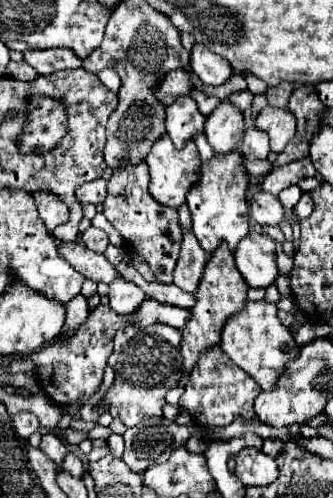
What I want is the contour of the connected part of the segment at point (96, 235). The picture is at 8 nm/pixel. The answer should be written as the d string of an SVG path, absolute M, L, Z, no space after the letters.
M89 227L83 235L81 235L81 241L87 249L95 251L95 253L103 253L109 245L109 239L107 239L107 233L101 231L101 229L95 229L95 227Z

